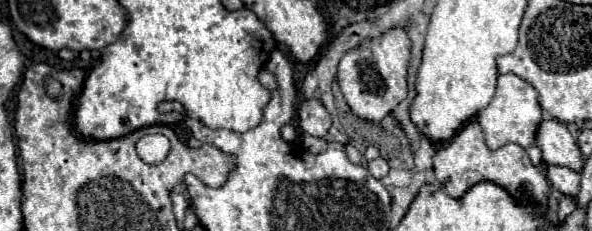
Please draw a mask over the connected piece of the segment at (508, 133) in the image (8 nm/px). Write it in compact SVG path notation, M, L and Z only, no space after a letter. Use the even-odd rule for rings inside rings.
M499 74L495 98L487 108L477 112L477 122L481 124L485 142L491 150L497 150L509 142L519 144L523 148L531 146L535 140L535 130L541 120L543 120L543 110L539 108L535 88L527 84L523 78L519 78L517 74Z

